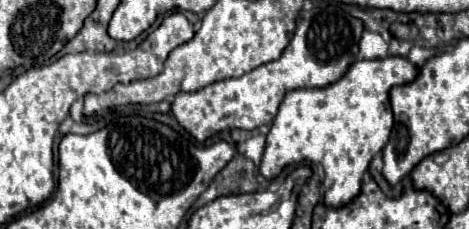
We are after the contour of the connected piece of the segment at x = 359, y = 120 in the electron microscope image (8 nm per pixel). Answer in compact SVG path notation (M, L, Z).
M386 57L380 61L354 61L336 83L320 89L292 89L280 103L278 115L268 131L266 151L258 173L274 179L284 165L310 161L324 167L322 201L340 207L360 193L362 175L372 157L382 151L392 131L392 107L388 93L394 85L406 85L418 69L406 57Z

